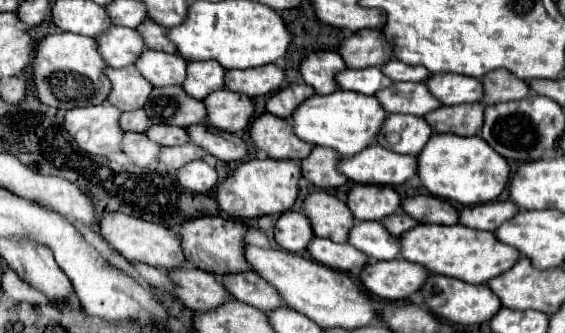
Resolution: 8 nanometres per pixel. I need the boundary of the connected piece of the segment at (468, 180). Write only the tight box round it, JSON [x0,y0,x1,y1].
[417,133,509,207]

